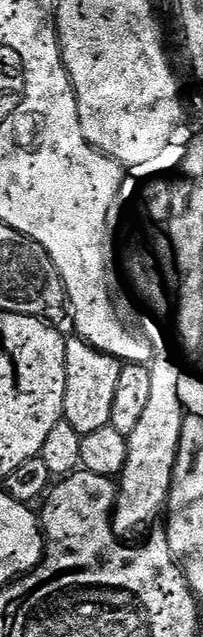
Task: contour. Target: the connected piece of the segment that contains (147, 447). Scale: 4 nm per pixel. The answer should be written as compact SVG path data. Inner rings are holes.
M157 355L148 365L150 371L150 396L138 427L127 437L128 454L126 467L118 478L118 513L128 517L132 525L140 525L143 521L152 521L165 512L174 463L178 455L178 443L182 435L182 423L185 419L184 408L178 399L178 379L182 372L172 357Z

